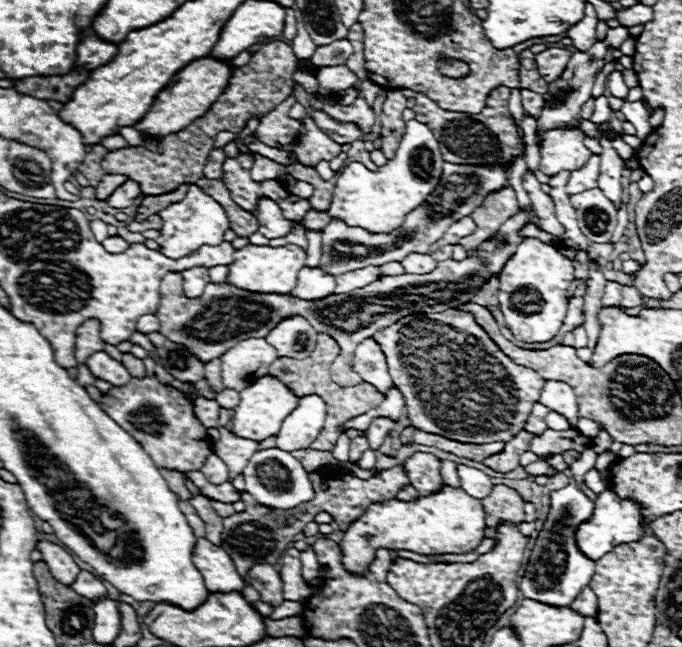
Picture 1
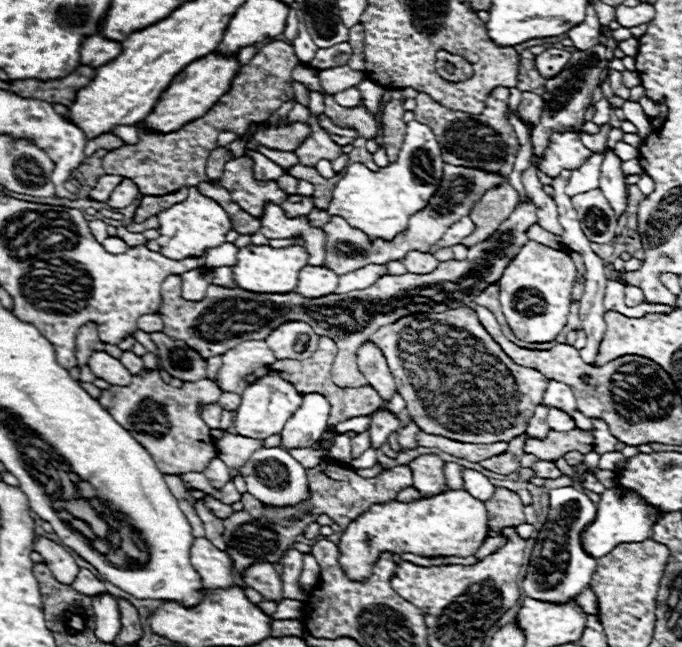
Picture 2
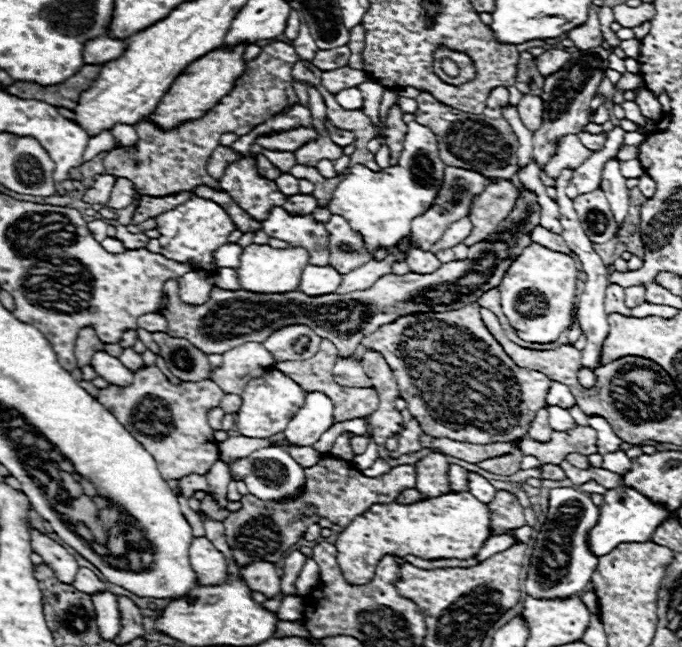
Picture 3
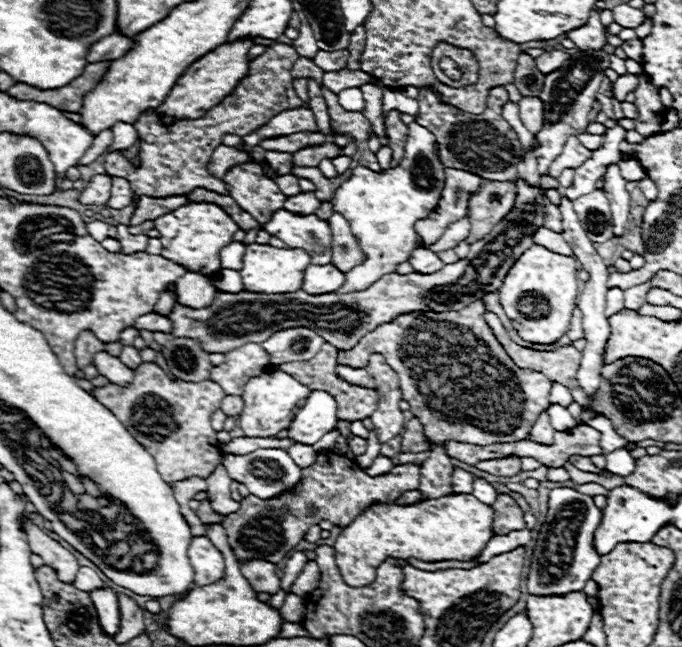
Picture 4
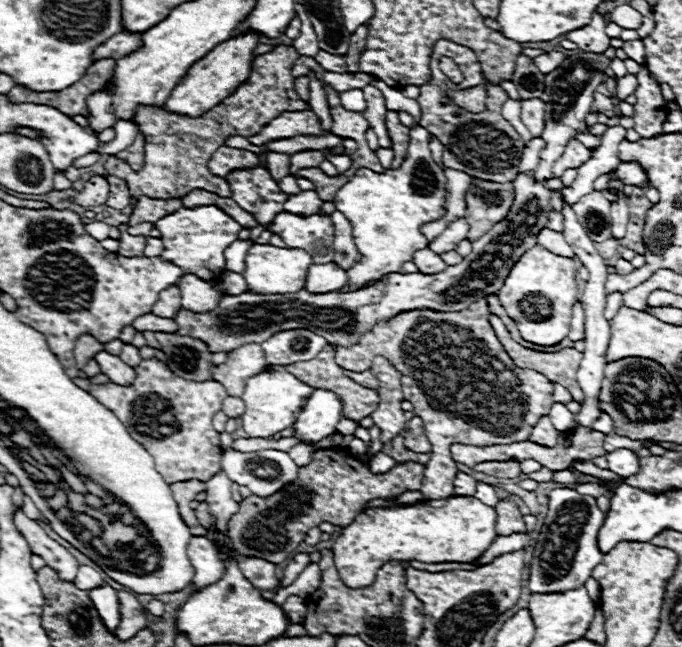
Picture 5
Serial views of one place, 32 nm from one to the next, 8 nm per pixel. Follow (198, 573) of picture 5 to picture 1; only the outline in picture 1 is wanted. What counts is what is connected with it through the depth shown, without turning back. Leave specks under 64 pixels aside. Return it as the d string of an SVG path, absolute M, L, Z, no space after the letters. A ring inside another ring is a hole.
M206 538L196 540L194 564L200 570L204 584L210 592L212 590L220 590L220 592L238 590L238 592L242 592L246 588L246 582L236 572L232 558L220 546L214 546Z

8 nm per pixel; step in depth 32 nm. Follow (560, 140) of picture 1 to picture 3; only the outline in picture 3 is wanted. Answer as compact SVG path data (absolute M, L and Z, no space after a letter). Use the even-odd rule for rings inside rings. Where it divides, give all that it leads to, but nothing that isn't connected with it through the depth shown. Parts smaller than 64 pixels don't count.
M566 134L560 142L558 142L558 150L556 154L550 158L550 162L544 166L544 172L552 178L558 178L560 172L564 168L574 170L576 166L580 166L592 152L582 146L582 142L578 140L576 134Z

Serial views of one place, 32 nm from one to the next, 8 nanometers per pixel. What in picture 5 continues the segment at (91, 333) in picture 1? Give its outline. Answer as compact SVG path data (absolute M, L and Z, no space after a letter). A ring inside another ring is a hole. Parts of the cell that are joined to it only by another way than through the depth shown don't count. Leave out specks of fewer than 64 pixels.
M82 334L76 344L74 344L74 358L76 358L76 364L78 368L82 370L86 366L86 362L90 362L90 358L94 358L96 352L104 350L104 344L98 342L94 336L90 334Z

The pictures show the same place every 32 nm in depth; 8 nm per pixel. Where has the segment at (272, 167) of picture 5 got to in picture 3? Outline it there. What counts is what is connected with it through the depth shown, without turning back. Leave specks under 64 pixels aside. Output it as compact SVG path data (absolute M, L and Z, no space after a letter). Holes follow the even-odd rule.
M262 148L260 150L276 168L280 168L282 174L290 172L292 166L296 166L296 156L294 152L278 152L278 150L268 150L268 148Z

